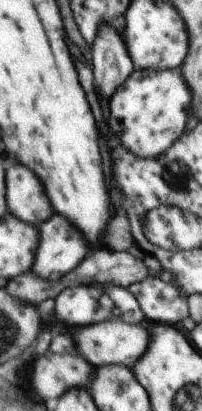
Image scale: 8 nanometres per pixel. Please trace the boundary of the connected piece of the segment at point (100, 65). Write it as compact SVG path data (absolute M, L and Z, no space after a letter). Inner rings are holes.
M108 23L98 27L96 39L92 43L92 71L94 85L104 97L110 97L134 71L123 38Z

